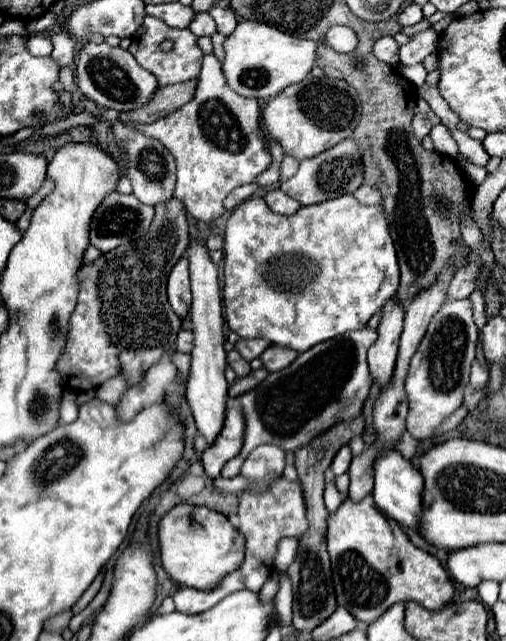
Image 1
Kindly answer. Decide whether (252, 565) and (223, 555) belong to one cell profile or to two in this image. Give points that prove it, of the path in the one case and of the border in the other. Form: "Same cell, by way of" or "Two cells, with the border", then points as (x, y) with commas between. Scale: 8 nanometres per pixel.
Two cells, with the border (218, 583), (229, 572), (239, 568), (244, 560), (245, 539), (242, 539), (239, 532)

